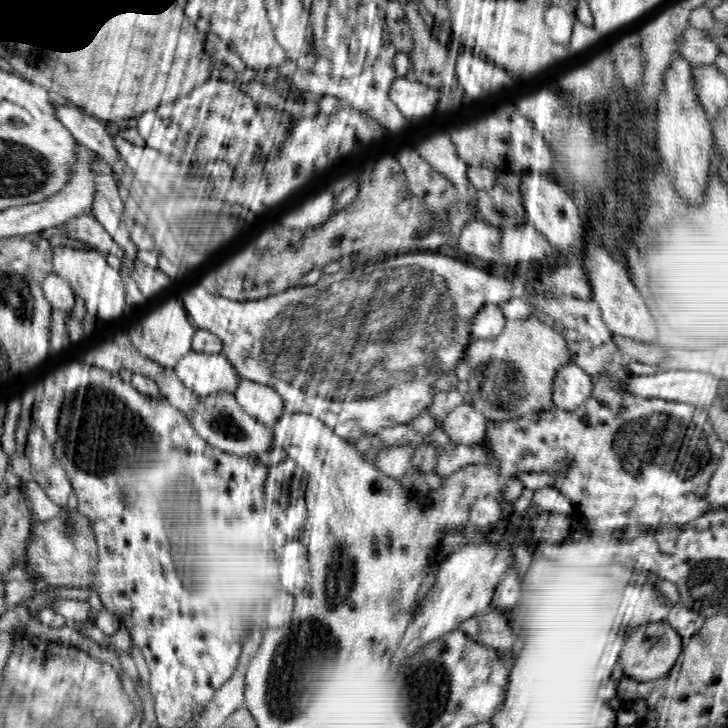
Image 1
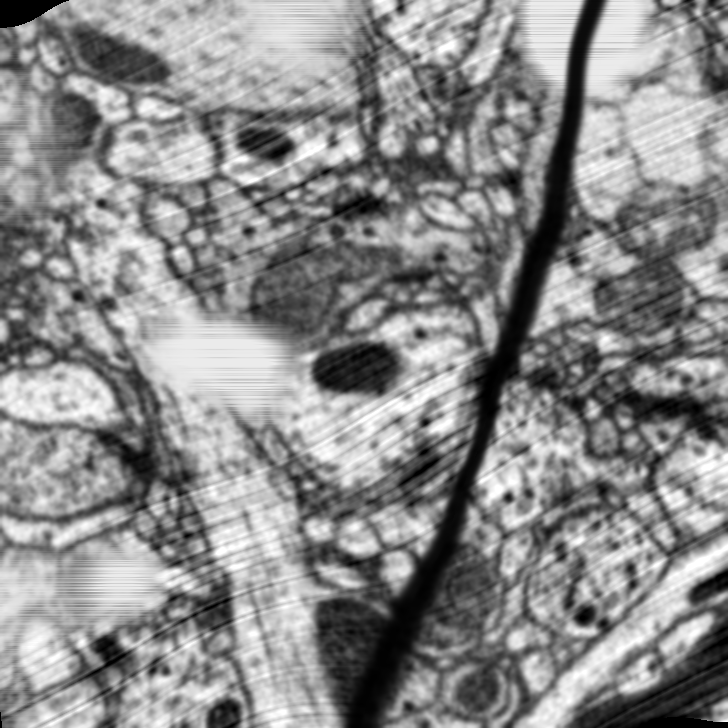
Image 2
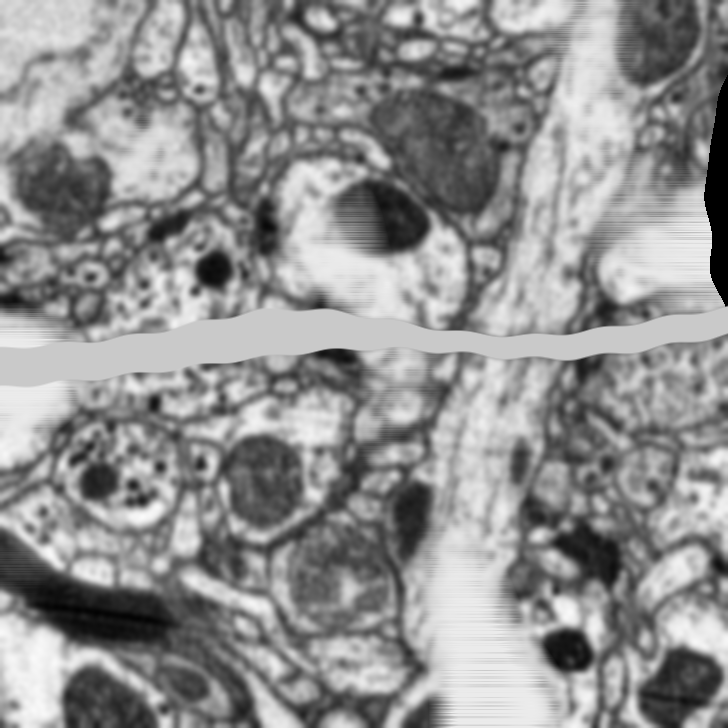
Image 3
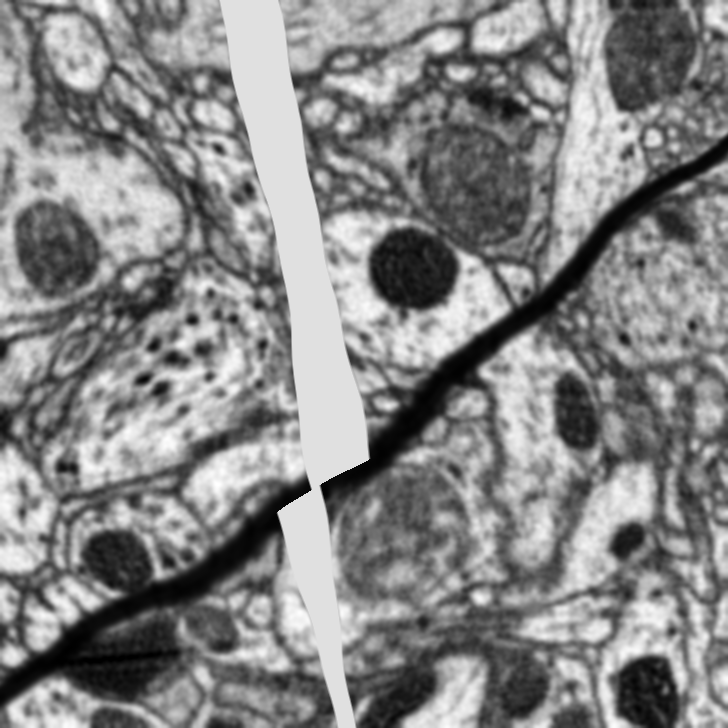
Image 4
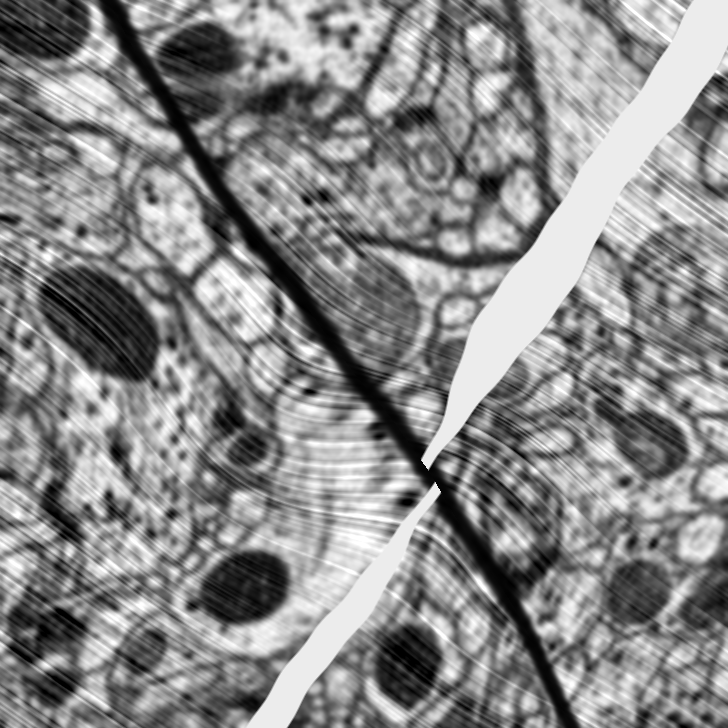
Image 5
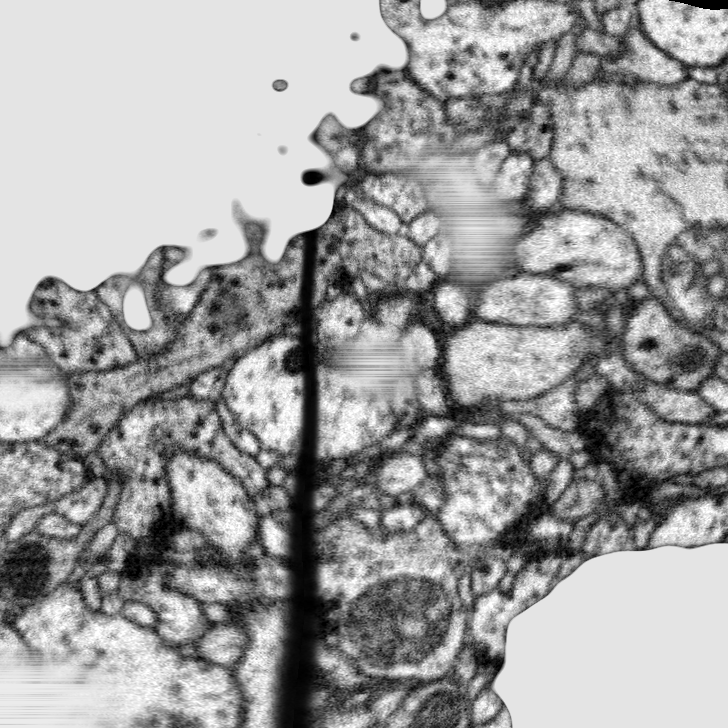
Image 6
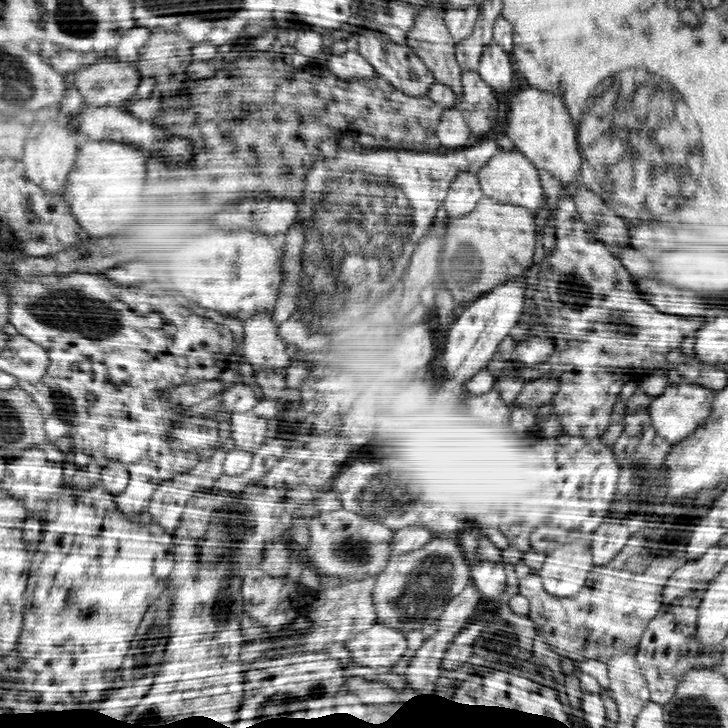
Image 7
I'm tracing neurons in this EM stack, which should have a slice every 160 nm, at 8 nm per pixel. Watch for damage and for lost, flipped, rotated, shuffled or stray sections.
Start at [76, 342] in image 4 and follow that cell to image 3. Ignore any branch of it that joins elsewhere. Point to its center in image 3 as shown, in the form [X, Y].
[92, 275]

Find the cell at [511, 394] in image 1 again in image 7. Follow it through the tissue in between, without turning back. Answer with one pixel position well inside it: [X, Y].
[495, 244]

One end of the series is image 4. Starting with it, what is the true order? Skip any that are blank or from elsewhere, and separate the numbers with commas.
4, 3, 2, 6, 7, 5, 1

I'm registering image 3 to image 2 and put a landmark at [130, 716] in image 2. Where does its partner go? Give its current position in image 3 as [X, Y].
[612, 620]

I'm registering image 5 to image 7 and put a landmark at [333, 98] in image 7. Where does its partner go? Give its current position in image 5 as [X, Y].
[337, 174]

